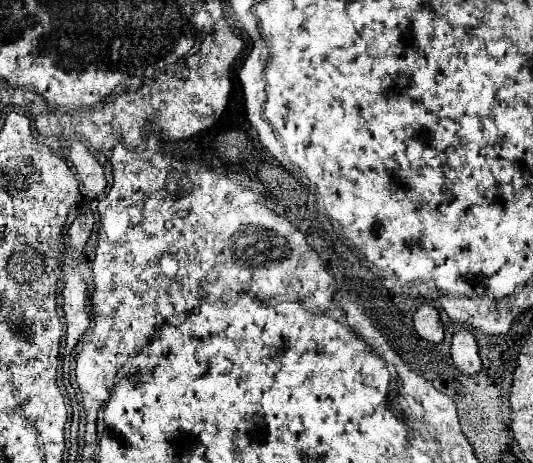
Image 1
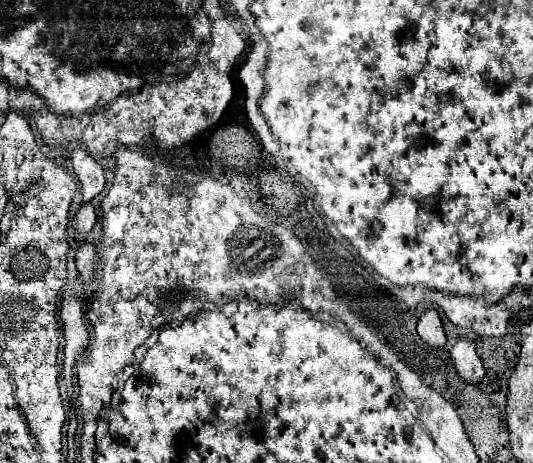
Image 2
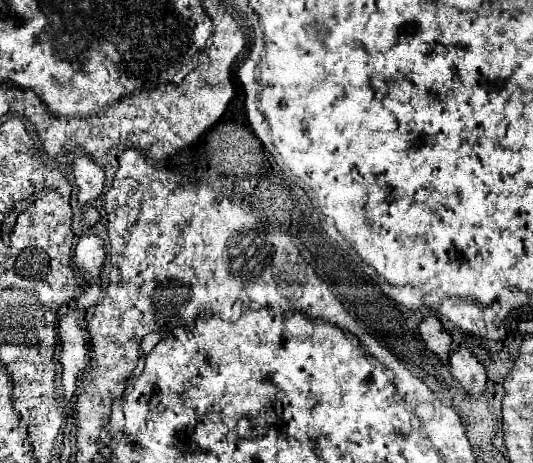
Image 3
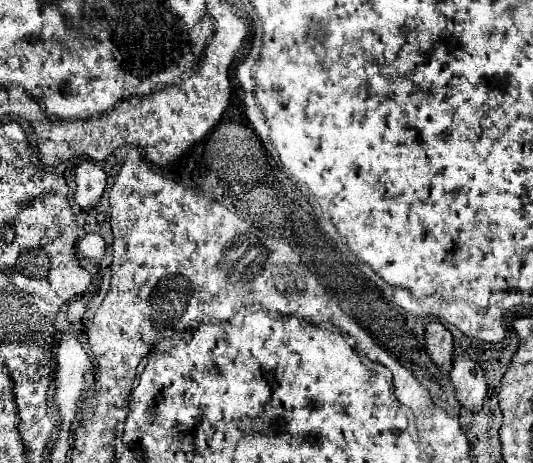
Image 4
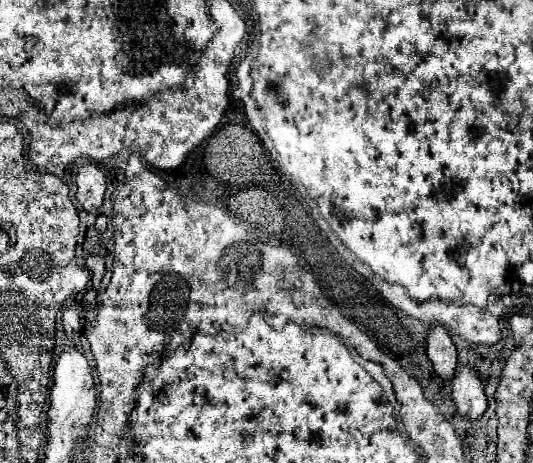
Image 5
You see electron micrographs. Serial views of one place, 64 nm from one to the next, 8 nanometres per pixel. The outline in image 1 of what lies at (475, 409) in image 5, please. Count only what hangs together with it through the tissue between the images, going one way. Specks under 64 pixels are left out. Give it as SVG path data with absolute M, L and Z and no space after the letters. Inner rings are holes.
M460 330L454 334L450 356L462 374L474 376L482 370L482 362L478 356L478 346L476 346L474 334L468 330Z

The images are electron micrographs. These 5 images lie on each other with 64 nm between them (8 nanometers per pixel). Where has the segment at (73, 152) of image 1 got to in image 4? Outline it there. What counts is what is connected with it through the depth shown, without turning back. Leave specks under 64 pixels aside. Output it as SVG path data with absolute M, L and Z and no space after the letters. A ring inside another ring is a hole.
M80 162L76 166L76 192L74 200L80 208L94 208L100 202L100 196L106 188L106 174L94 162Z

